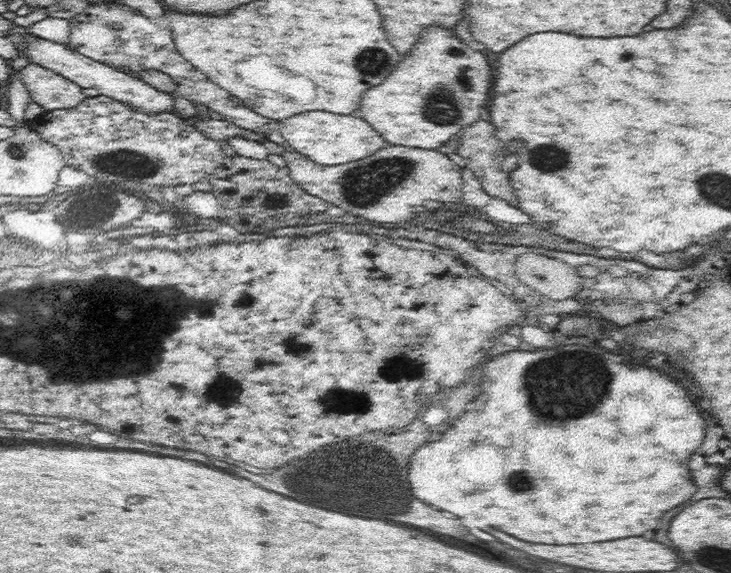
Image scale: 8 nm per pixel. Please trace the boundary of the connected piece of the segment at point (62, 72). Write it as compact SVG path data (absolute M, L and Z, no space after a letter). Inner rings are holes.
M32 37L23 48L23 54L27 56L30 63L39 64L46 70L51 70L82 88L96 88L100 94L130 105L136 110L145 112L145 114L170 112L174 109L174 95L162 90L156 90L155 86L150 86L143 79L132 77L132 75L112 68L107 64L96 62L68 45Z

